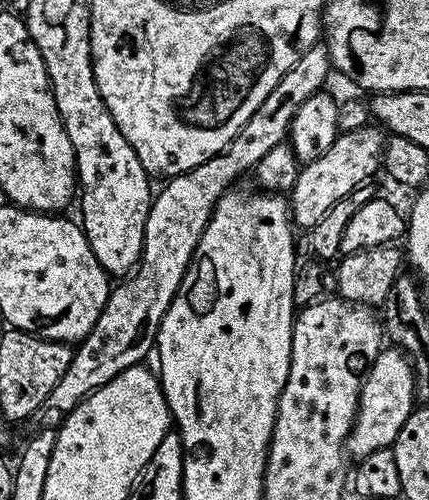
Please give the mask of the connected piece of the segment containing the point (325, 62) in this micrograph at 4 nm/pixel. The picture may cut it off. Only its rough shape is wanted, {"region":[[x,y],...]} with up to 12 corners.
{"region":[[318,42],[224,152],[164,181],[135,271],[110,291],[47,401],[68,414],[154,351],[236,176],[326,87]]}

